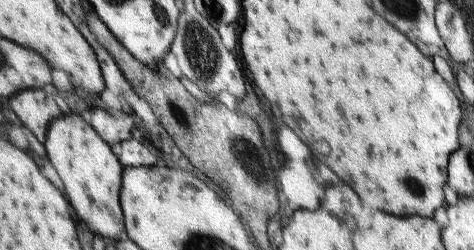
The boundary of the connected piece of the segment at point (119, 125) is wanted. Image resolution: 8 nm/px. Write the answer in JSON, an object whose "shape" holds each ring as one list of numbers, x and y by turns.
{"shape":[[91,107,91,123,102,138,115,149,123,140,129,140,132,133,125,119,113,116,113,112]]}

